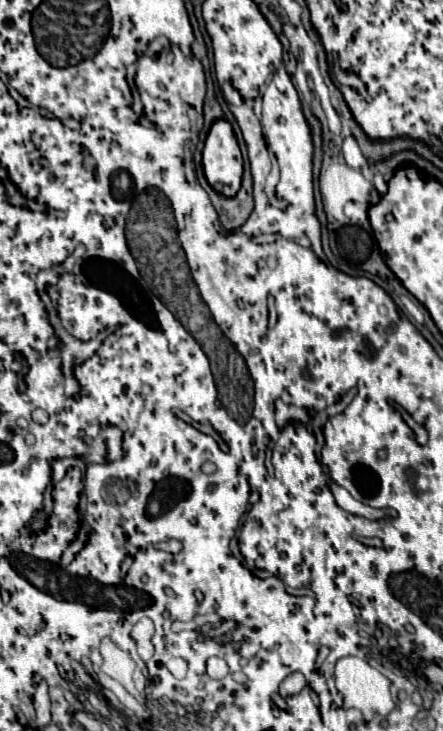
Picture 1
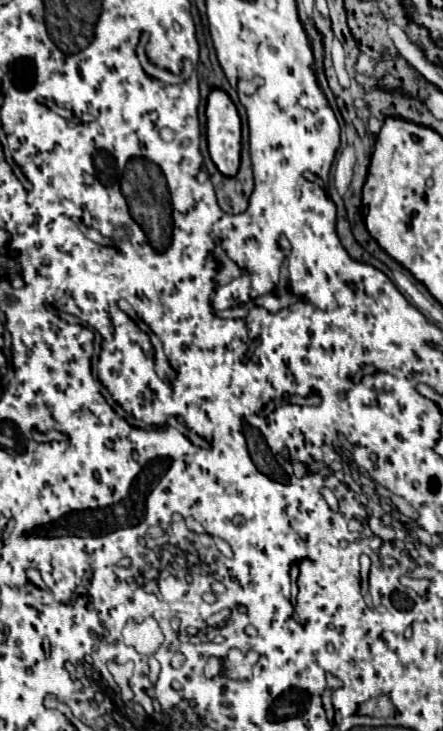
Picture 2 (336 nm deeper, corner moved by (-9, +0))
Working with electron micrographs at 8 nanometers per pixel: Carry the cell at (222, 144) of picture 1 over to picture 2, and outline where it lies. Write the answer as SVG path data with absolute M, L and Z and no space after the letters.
M213 90L207 100L209 154L223 176L235 176L241 162L241 122L235 104L223 90Z

